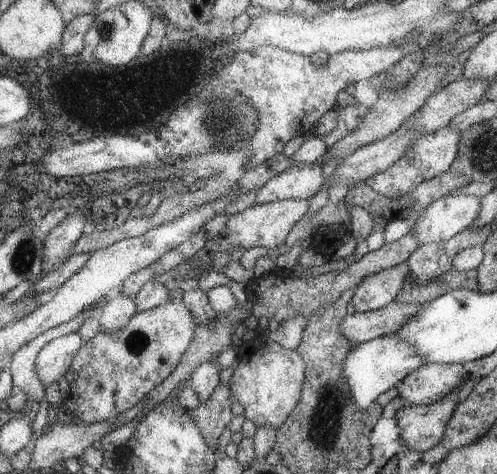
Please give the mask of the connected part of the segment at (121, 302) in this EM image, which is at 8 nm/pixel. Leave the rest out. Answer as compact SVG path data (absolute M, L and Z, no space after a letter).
M114 293L108 298L107 304L98 310L101 332L116 334L130 322L137 311L133 298Z

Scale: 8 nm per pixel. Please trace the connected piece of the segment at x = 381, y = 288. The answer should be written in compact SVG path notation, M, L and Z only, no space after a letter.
M407 261L382 269L379 273L367 277L355 288L350 300L356 312L372 311L389 305L396 300L410 274Z

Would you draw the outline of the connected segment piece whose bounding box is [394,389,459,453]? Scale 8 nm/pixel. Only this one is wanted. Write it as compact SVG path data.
M458 390L442 401L429 405L408 405L398 409L397 419L401 442L410 450L421 453L430 450L443 439L444 431L454 416L458 403L454 402Z

